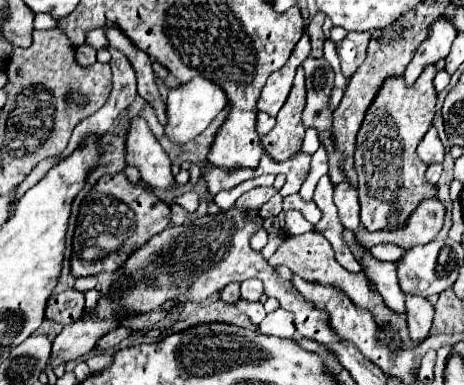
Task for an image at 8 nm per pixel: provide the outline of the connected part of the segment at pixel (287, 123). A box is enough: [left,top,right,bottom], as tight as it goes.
[262,66,306,162]

